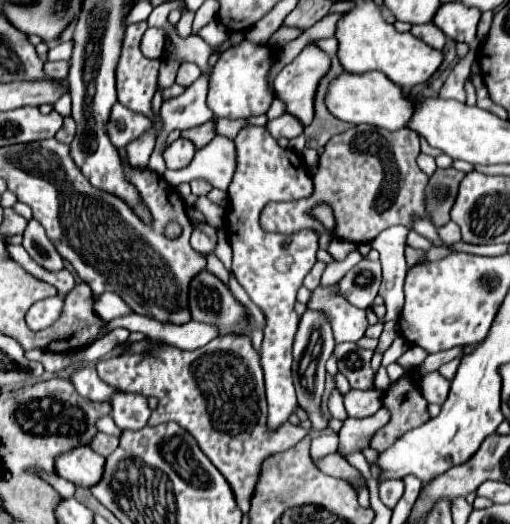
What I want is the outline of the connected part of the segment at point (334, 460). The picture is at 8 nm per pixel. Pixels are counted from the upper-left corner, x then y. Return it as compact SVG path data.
M339 454L323 456L323 458L315 460L315 466L319 466L319 470L329 474L329 476L335 476L335 478L353 478L353 480L359 480L363 484L363 476Z

